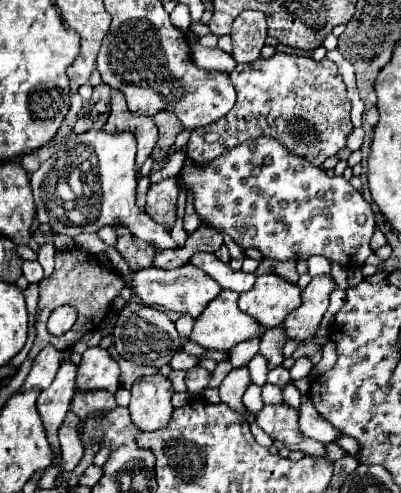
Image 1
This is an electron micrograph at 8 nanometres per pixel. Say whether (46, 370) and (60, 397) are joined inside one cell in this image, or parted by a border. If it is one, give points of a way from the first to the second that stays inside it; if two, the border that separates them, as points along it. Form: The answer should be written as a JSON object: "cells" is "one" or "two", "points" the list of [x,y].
{"cells":"two","points":[[40,392],[44,391],[44,389],[47,389],[52,384],[52,381],[54,381],[54,379],[56,378],[61,363]]}

